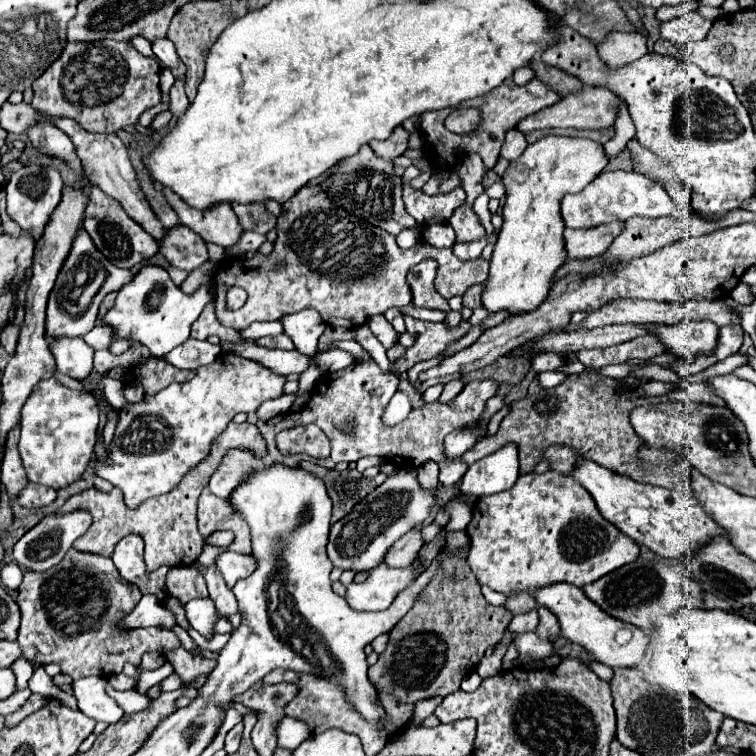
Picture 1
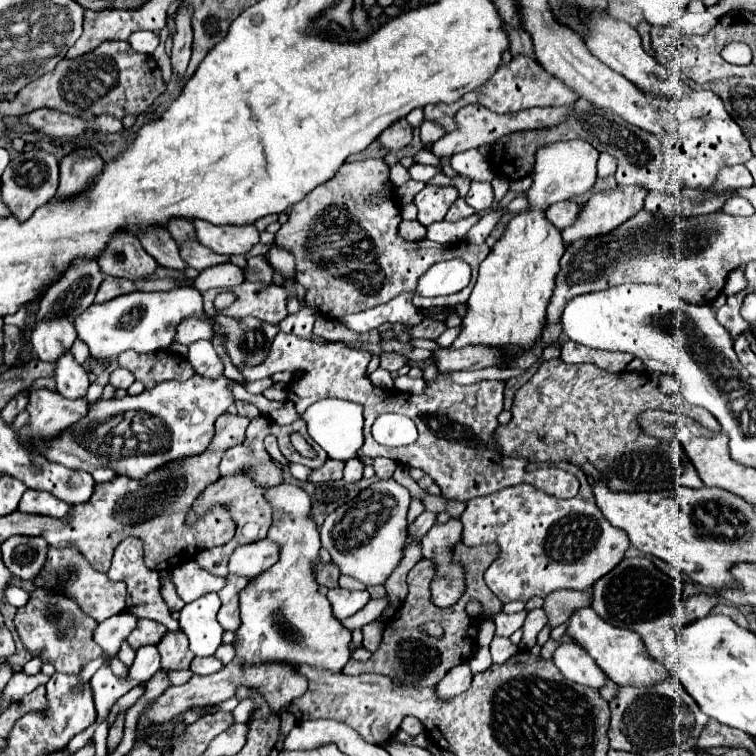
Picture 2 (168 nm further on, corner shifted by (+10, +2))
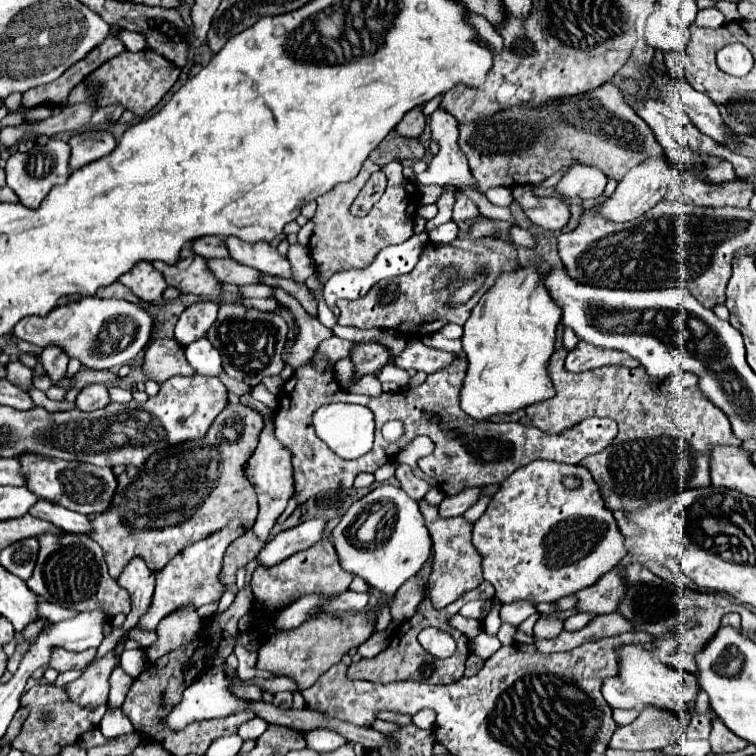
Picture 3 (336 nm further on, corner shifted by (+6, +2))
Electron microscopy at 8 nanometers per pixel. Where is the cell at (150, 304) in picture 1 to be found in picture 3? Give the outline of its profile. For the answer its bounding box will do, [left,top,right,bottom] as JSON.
[12,296,152,370]

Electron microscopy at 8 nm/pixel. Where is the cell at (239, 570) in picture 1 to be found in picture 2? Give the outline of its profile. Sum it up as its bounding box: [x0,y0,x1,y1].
[228,540,278,578]

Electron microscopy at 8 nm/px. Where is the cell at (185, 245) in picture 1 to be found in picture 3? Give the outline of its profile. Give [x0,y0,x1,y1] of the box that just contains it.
[208,258,260,286]

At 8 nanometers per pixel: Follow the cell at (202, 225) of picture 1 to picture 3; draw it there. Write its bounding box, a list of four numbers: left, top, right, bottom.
[226,238,292,278]

